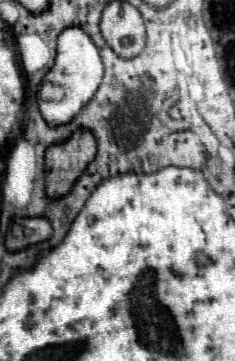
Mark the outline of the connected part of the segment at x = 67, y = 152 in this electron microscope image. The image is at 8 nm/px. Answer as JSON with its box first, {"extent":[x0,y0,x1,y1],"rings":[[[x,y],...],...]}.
{"extent":[45,129,97,197],"rings":[[[77,129],[73,135],[61,143],[53,143],[45,151],[45,187],[49,197],[61,197],[71,187],[73,181],[85,171],[85,167],[95,159],[97,143],[89,129]]]}

